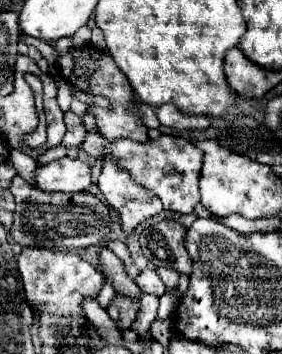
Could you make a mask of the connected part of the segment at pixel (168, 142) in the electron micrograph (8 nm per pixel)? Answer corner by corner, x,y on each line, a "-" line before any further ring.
95,128
95,130
87,132
87,138
83,142
83,150
91,158
103,160
105,156
111,156
113,162
117,162
117,166
127,170
139,186
145,186
151,194
155,194
163,202
165,210
171,210
177,214
191,214
193,208
199,204
197,182
199,182
199,174
201,174
203,152
185,138
161,134
159,138
149,140
147,144
125,140
125,138
109,142

